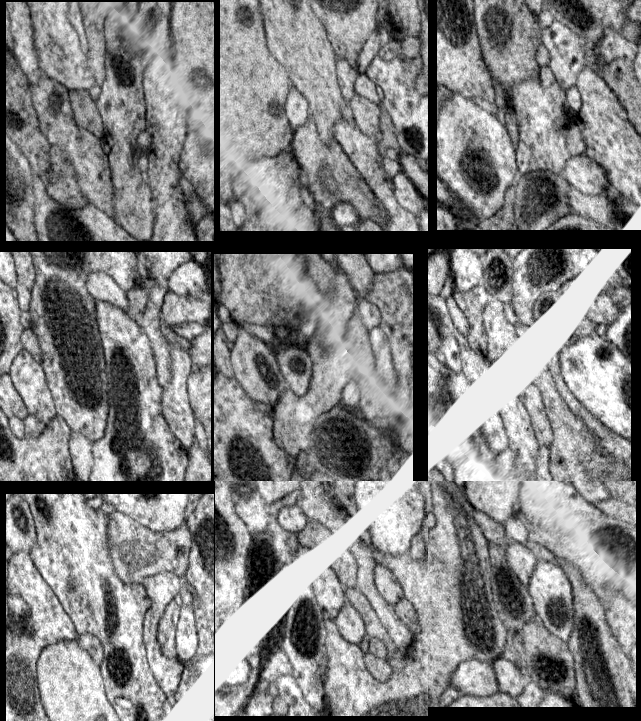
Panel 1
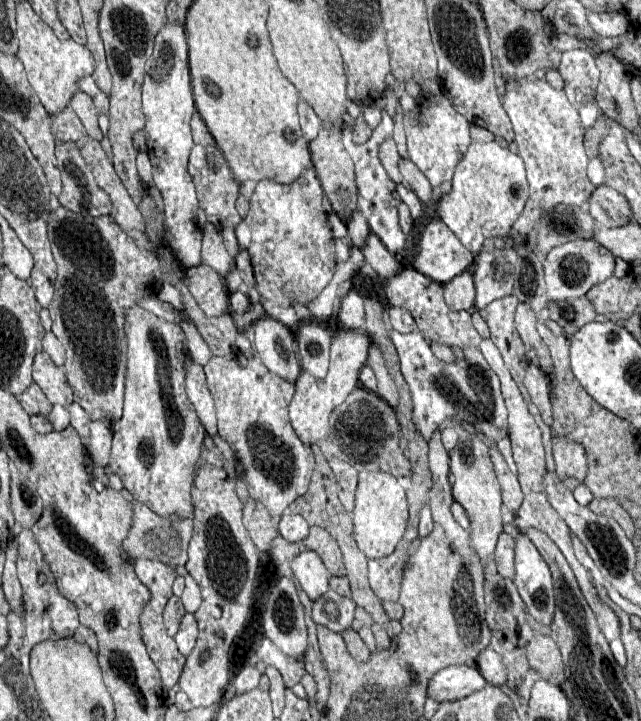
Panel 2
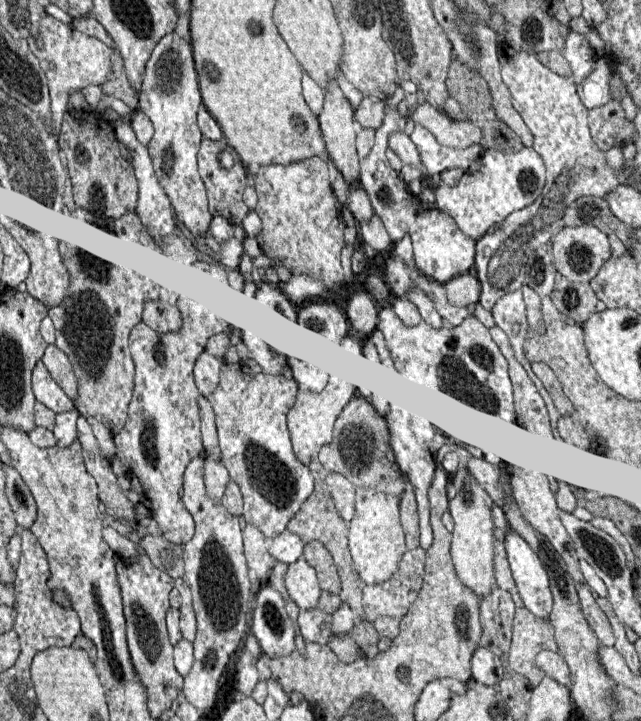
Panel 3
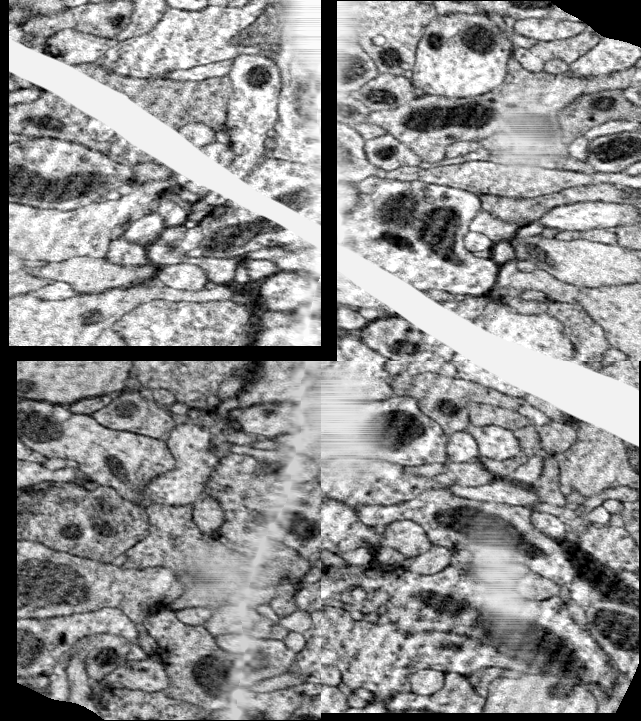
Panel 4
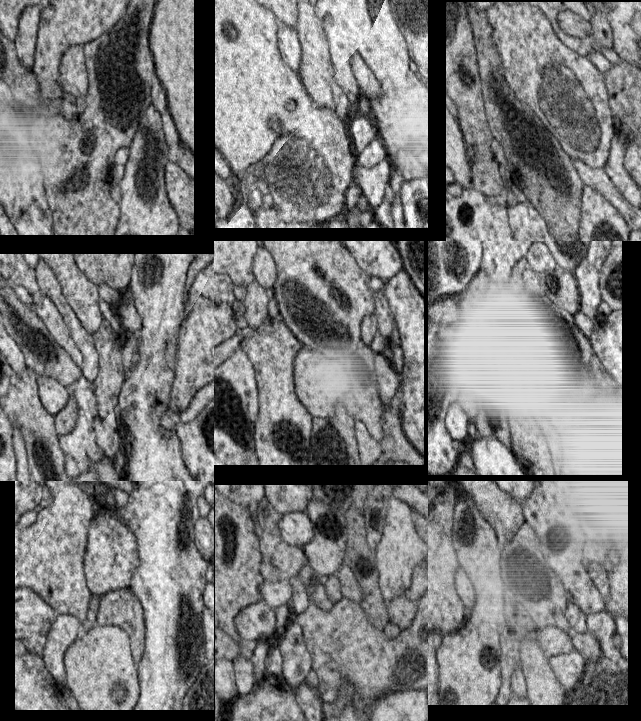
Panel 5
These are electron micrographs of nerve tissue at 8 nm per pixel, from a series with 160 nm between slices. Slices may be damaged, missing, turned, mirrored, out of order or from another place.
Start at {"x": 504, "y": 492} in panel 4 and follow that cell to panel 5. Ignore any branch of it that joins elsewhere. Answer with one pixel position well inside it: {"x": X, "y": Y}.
{"x": 218, "y": 418}

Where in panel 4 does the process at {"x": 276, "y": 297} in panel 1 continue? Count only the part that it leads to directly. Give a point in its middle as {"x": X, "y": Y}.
{"x": 185, "y": 341}

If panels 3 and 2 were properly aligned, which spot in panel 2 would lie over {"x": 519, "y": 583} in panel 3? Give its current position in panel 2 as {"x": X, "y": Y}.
{"x": 522, "y": 575}

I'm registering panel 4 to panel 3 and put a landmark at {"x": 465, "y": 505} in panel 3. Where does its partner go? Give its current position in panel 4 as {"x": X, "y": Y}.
{"x": 520, "y": 248}

